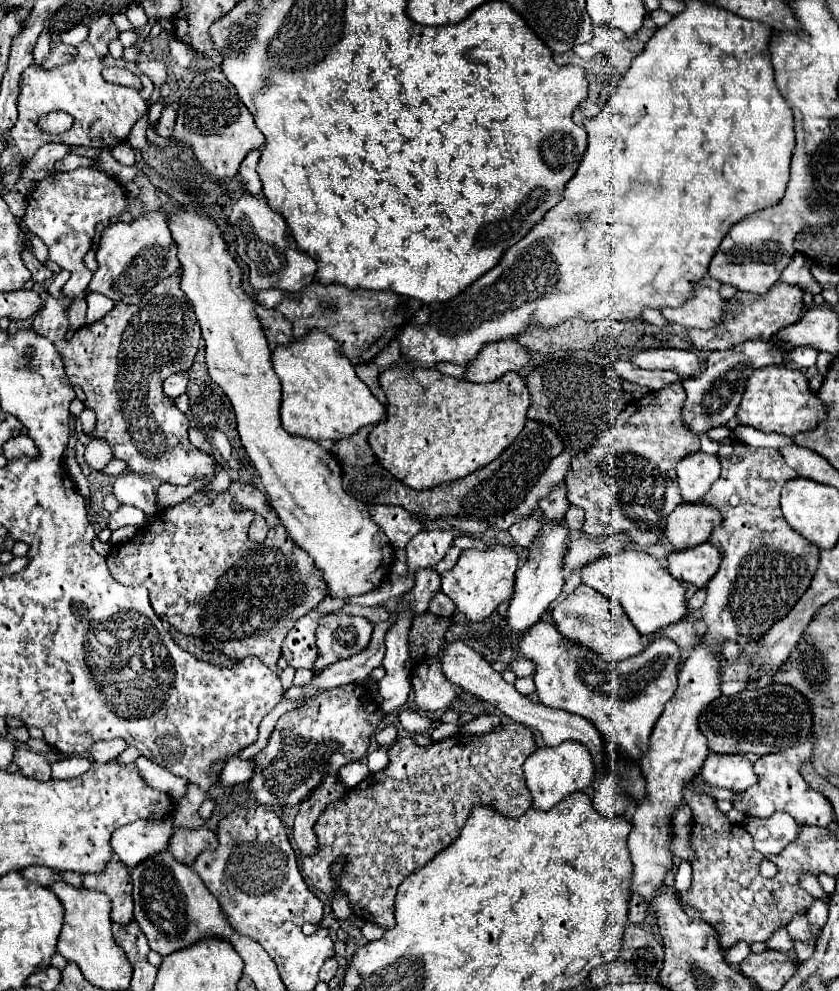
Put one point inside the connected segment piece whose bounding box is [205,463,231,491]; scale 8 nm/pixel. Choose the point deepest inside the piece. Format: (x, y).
(222, 479)

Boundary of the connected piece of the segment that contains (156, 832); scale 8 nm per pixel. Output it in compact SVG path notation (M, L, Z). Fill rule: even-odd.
M171 817L155 821L139 819L135 823L117 829L113 833L111 847L121 863L125 863L129 869L135 869L139 861L145 861L147 857L165 851L171 835L173 835Z

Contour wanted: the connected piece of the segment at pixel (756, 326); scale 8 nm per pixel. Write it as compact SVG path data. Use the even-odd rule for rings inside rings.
M777 281L765 295L755 295L755 293L751 295L751 293L737 291L737 295L727 301L723 323L719 323L717 327L713 327L709 331L691 329L689 341L701 351L725 351L747 339L769 341L779 329L799 321L801 313L803 313L803 291L795 285Z

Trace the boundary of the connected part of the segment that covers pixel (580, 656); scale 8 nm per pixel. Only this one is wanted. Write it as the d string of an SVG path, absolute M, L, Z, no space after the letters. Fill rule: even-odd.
M539 621L529 631L517 637L521 653L535 661L535 685L539 703L551 709L569 711L591 721L605 739L607 753L611 755L593 781L593 807L605 817L623 817L633 801L615 777L619 763L637 763L649 749L649 737L663 713L665 703L677 689L679 647L669 639L653 641L641 655L629 657L619 663L605 663L595 653L569 643L553 623Z

